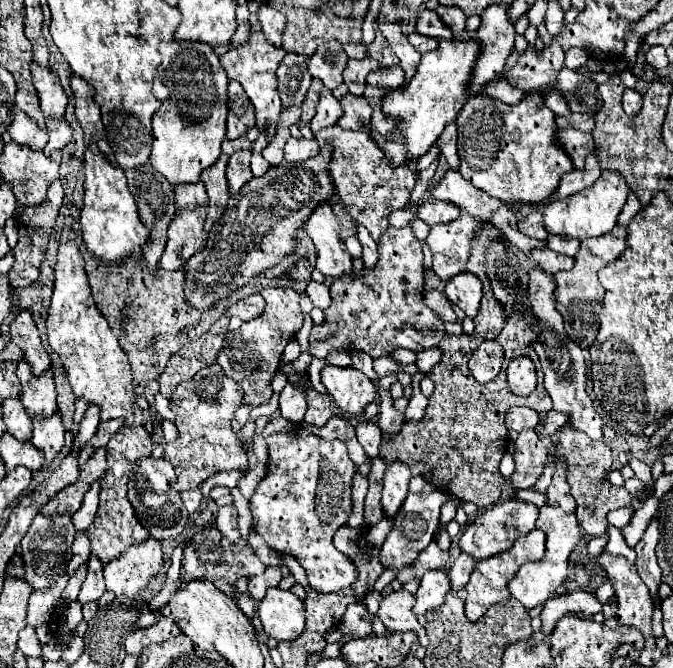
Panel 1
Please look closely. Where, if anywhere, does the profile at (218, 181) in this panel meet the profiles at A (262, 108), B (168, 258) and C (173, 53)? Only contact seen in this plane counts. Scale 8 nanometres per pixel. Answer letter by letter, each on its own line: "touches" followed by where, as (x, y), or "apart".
A: apart
B: touches (204, 221)
C: touches (209, 167)

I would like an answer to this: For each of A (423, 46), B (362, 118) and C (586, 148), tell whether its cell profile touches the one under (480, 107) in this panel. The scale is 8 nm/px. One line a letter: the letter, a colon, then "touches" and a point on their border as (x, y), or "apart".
A: apart
B: apart
C: touches (564, 150)

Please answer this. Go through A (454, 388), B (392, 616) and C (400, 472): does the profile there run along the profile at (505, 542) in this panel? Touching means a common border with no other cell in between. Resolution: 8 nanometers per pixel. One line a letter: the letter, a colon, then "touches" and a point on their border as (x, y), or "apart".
A: touches (489, 506)
B: apart
C: apart

